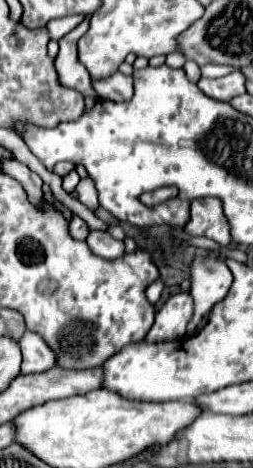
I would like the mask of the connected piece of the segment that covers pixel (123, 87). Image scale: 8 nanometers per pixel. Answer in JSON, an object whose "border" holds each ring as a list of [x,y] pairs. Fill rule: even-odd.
{"border":[[[115,72],[109,78],[91,80],[91,84],[93,84],[93,90],[97,92],[97,96],[103,100],[127,102],[133,96],[133,78],[125,76],[121,72]]]}

